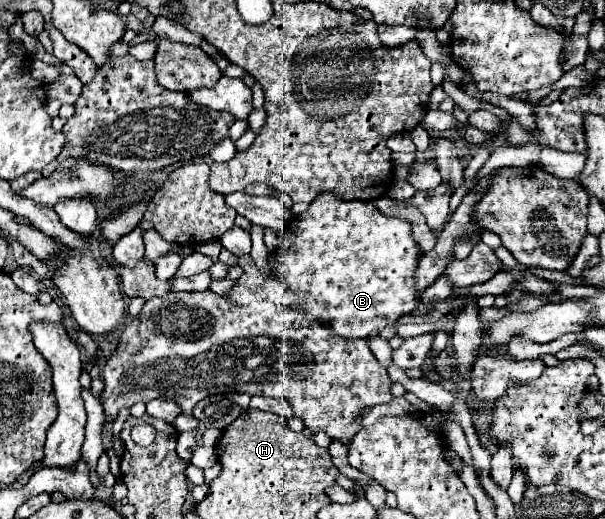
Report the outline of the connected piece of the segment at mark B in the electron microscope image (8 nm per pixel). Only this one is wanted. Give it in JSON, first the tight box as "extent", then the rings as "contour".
{"extent":[278,193,420,339],"contour":[[[324,193],[320,197],[316,197],[310,207],[300,213],[300,221],[296,223],[294,229],[290,229],[288,233],[282,233],[282,249],[278,251],[278,257],[280,257],[280,271],[278,271],[278,279],[286,281],[288,283],[288,289],[292,289],[292,293],[298,297],[298,303],[294,305],[294,309],[298,313],[310,313],[312,317],[316,317],[320,321],[320,325],[324,325],[328,331],[336,333],[338,337],[344,337],[344,339],[360,339],[360,337],[370,337],[374,331],[382,331],[386,325],[392,325],[400,315],[406,315],[406,313],[412,313],[418,305],[418,293],[414,291],[414,269],[418,265],[418,259],[420,259],[420,251],[412,239],[412,231],[410,231],[410,223],[404,221],[404,219],[394,219],[394,217],[384,217],[372,201],[342,201],[330,193]]]}

